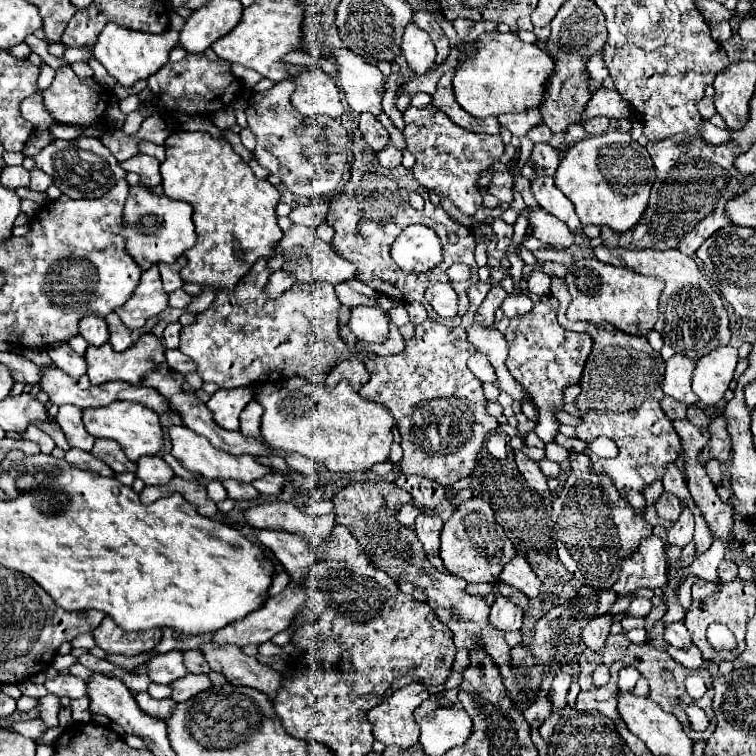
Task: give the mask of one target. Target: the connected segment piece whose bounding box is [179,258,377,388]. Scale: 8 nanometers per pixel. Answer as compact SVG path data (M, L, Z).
M257 260L235 288L221 288L211 306L197 314L195 324L181 330L179 350L197 364L197 372L205 382L215 382L219 388L239 388L301 376L313 384L323 384L327 372L343 360L359 358L365 362L377 358L377 354L341 340L341 302L331 284L301 284L279 298L271 298L265 292L269 276L269 260Z

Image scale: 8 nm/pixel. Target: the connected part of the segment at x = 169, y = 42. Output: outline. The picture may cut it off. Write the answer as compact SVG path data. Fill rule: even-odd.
M107 24L103 32L99 34L97 44L93 46L93 56L99 60L105 70L123 86L133 86L141 78L149 78L155 74L159 68L167 64L167 56L171 48L179 42L180 32L167 30L165 34L147 34L147 32L137 32L123 28L119 24Z

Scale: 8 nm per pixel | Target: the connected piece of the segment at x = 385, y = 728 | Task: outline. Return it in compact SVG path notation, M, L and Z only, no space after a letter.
M411 682L391 696L383 698L381 704L367 712L369 722L373 724L375 740L385 746L411 748L419 740L419 726L413 718L413 710L429 696L427 688L421 682Z

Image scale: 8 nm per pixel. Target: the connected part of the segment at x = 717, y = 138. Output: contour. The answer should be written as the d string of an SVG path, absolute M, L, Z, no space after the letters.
M709 120L701 122L701 132L703 132L703 140L717 144L717 142L725 142L729 138L729 130L719 130L717 126L713 126Z

